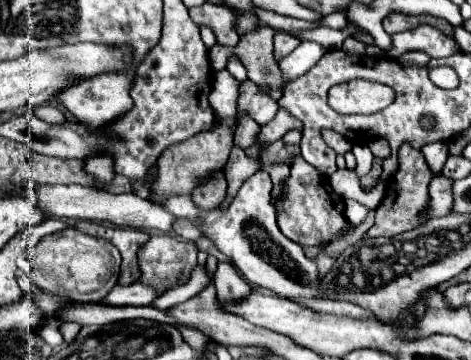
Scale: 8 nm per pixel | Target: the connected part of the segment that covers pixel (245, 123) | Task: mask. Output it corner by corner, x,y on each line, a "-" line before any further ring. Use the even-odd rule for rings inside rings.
242,116
236,126
236,132
234,132
234,146
242,148
242,150
258,148
258,152
262,156
270,144
262,142
258,136
260,136
260,126
250,116

